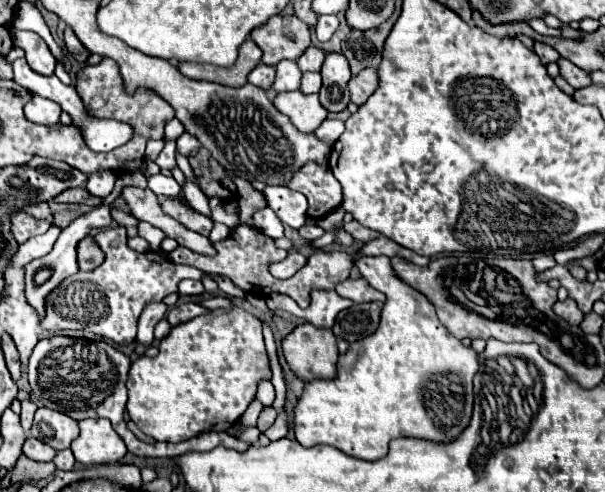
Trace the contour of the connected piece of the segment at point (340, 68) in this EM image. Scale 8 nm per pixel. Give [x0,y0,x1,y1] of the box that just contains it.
[320,53,350,111]

